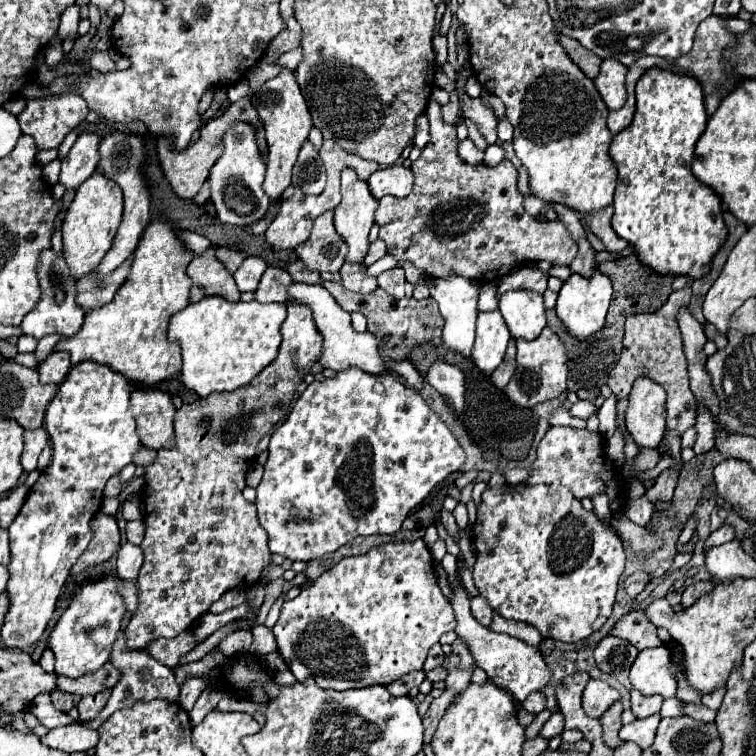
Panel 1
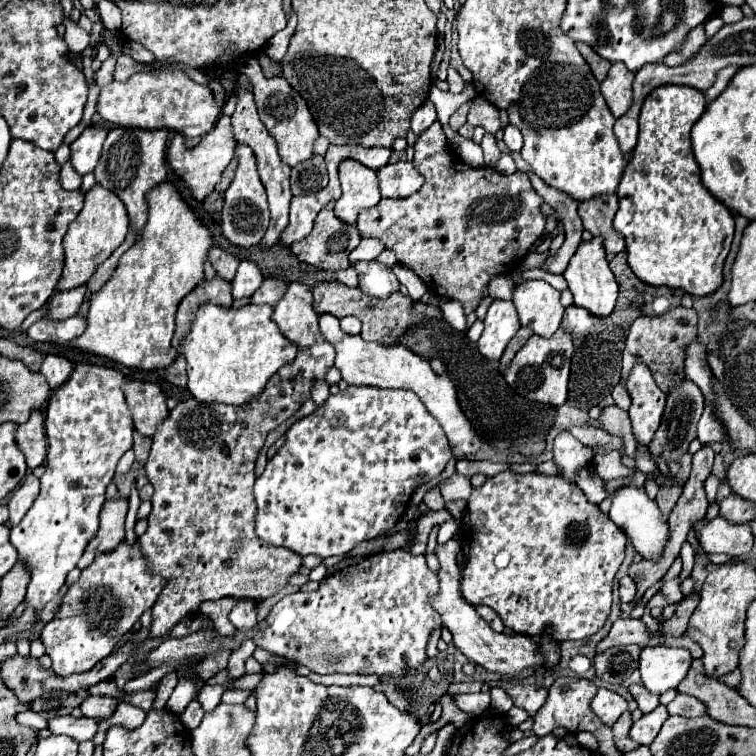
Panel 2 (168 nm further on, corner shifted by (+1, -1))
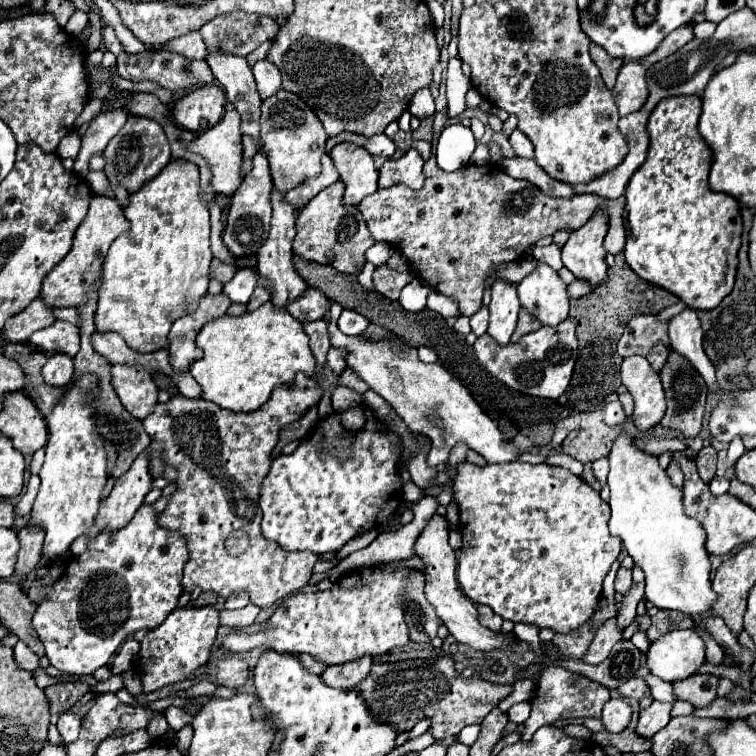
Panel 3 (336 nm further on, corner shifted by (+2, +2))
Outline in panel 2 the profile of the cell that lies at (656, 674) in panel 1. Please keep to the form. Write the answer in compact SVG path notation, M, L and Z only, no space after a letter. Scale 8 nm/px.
M644 648L640 652L642 684L654 694L662 694L670 688L676 688L688 674L692 660L694 658L686 648Z

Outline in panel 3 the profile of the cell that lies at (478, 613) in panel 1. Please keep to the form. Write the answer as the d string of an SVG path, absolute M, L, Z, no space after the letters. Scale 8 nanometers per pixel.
M477 605L477 611L479 611L479 621L483 627L487 627L491 631L501 631L503 619L497 617L497 613L493 613L493 609L489 609L487 605Z

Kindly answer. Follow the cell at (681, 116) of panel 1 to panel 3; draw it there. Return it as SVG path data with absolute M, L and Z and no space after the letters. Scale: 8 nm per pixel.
M673 95L657 103L647 121L649 151L645 163L633 173L625 197L625 227L633 239L625 243L627 265L647 283L659 285L691 309L713 309L721 303L725 295L731 293L737 271L737 251L741 247L741 223L739 223L739 203L725 195L709 189L709 165L711 153L705 147L703 137L697 131L701 113L701 99L697 95Z

